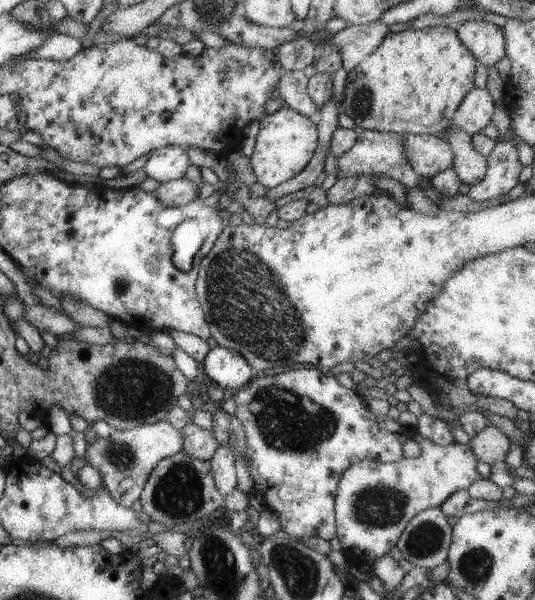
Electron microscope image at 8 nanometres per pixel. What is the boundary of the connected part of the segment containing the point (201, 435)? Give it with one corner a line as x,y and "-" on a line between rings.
187,423
181,429
181,449
185,455
199,461
210,461
218,443
210,429
201,428
193,423

